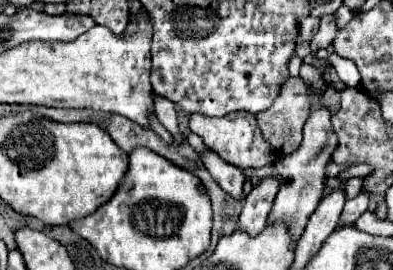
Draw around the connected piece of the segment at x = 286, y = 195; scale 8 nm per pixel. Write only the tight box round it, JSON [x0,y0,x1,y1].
[268,63,338,241]

